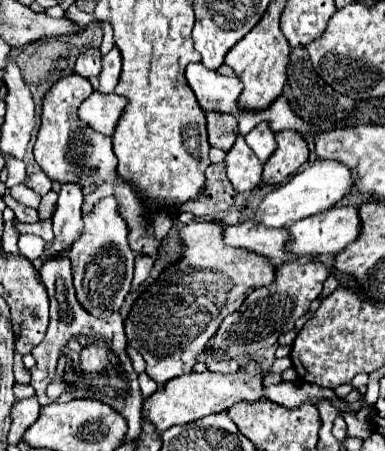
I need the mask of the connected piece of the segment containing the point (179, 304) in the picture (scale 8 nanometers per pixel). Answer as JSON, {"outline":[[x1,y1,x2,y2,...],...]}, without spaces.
{"outline":[[216,221,188,223,180,231,188,255,168,267,160,279,138,297,124,323,128,343,144,357,146,373,158,385,190,373,196,357,216,335,224,317,244,303,250,289,270,285,276,277,276,267,270,259,258,257,258,253,250,253,248,249,230,249,222,241,222,229]]}

